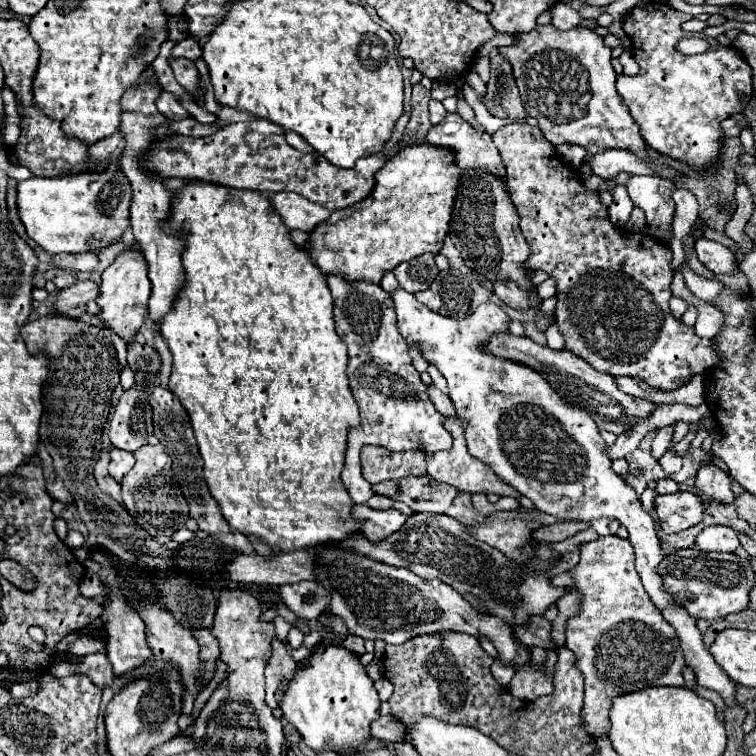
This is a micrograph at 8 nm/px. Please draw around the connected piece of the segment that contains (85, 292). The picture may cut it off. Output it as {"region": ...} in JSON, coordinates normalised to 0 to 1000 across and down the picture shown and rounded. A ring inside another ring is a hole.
{"region":[[[104,372],[89,382],[81,382],[75,390],[73,409],[78,414],[86,414],[89,419],[107,419],[112,414],[112,406],[118,398],[126,398],[134,390],[134,382],[126,372]]]}

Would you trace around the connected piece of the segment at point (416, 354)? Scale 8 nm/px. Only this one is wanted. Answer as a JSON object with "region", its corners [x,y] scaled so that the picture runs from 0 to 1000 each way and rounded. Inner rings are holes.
{"region":[[[544,456],[544,459],[541,459],[541,470],[544,470],[544,475],[546,475],[549,488],[554,488],[557,493],[560,493],[560,491],[565,491],[567,480],[565,480],[565,478],[560,478],[560,464],[557,464],[557,459],[554,459],[554,456]]]}

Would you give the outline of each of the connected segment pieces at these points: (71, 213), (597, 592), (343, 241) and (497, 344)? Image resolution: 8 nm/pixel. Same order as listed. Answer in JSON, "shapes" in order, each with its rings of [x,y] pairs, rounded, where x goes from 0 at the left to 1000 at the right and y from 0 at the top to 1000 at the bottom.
{"shapes":[[[[155,221],[94,234],[41,234],[22,245],[25,287],[38,313],[67,337],[131,332],[155,321],[171,300],[173,261],[173,242]]],[[[816,708],[792,710],[790,716],[769,721],[769,742],[761,753],[753,753],[761,779],[769,787],[766,811],[750,821],[750,848],[747,856],[755,858],[763,869],[763,885],[774,896],[774,922],[771,922],[771,964],[787,975],[806,972],[808,954],[806,940],[811,925],[816,919],[829,919],[837,914],[848,914],[856,909],[903,909],[901,885],[906,882],[903,864],[898,858],[898,845],[893,832],[877,819],[872,806],[866,806],[864,795],[856,790],[845,761],[840,755],[840,731],[835,726],[832,713],[821,713]]],[[[565,189],[530,197],[520,210],[507,218],[507,224],[501,224],[501,229],[496,231],[496,250],[485,263],[480,263],[475,271],[440,279],[440,284],[411,308],[403,324],[406,337],[430,364],[451,364],[459,366],[459,372],[504,374],[507,364],[512,358],[520,358],[528,348],[554,340],[560,335],[581,335],[594,306],[597,271],[602,263],[602,245],[607,239],[607,229],[610,224],[599,218],[597,202],[591,202],[591,197],[575,197],[575,192]]],[[[663,440],[663,443],[649,446],[644,464],[655,467],[660,472],[671,472],[676,478],[694,480],[702,488],[708,488],[710,493],[716,493],[742,520],[742,525],[747,530],[776,544],[782,549],[782,554],[790,560],[790,565],[800,567],[806,573],[813,573],[813,575],[829,573],[845,557],[858,554],[861,546],[866,544],[866,533],[824,520],[819,515],[813,499],[808,499],[806,493],[792,493],[776,478],[771,478],[769,472],[761,472],[761,467],[755,467],[755,464],[731,464],[721,456],[702,451],[700,446],[681,446],[676,440]]]]}

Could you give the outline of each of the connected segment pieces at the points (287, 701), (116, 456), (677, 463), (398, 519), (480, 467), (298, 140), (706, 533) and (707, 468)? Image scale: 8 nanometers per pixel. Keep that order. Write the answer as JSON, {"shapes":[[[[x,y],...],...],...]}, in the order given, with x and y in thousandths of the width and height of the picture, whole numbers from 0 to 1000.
{"shapes":[[[[433,853],[422,856],[411,872],[390,888],[377,919],[369,927],[369,935],[374,940],[374,948],[398,970],[401,980],[414,991],[425,993],[427,988],[440,988],[443,996],[456,999],[459,993],[475,993],[483,988],[485,978],[491,975],[491,954],[501,948],[501,919],[493,909],[493,901],[485,896],[483,882],[475,877],[472,866],[459,861],[456,856]]],[[[149,591],[149,594],[144,597],[144,602],[147,602],[144,626],[147,626],[155,636],[160,636],[163,628],[179,615],[179,604],[176,604],[176,599],[163,597],[163,594],[155,594],[155,591]]],[[[884,593],[881,599],[876,603],[872,612],[882,627],[888,628],[897,624],[902,618],[902,606],[894,603],[894,601]]],[[[483,665],[470,668],[467,679],[470,679],[470,684],[483,687],[478,705],[491,716],[501,716],[501,713],[528,702],[528,697],[538,689],[538,684],[533,679],[528,679],[525,673],[496,676],[496,673],[488,673]]],[[[591,552],[591,567],[597,567],[599,591],[597,591],[594,597],[581,597],[581,599],[565,602],[565,626],[567,626],[575,636],[599,642],[602,647],[618,649],[618,652],[642,652],[642,655],[644,655],[644,652],[657,652],[657,655],[663,655],[663,657],[671,655],[671,657],[681,657],[681,660],[692,657],[681,644],[676,644],[676,642],[671,642],[668,636],[663,636],[663,631],[655,628],[652,620],[647,620],[639,610],[634,610],[634,607],[628,607],[628,604],[620,602],[618,586],[615,586],[615,570],[612,570],[612,565],[610,565],[602,554]]],[[[385,172],[377,173],[378,187],[399,202],[415,201],[414,196],[393,176]]],[[[938,694],[925,708],[919,721],[927,729],[962,729],[970,731],[978,724],[978,713],[967,697],[959,694]]],[[[940,607],[925,612],[919,642],[925,647],[922,655],[930,660],[930,665],[938,665],[940,660],[962,665],[962,663],[970,663],[972,657],[967,649],[964,628],[951,615],[946,615]]]]}

